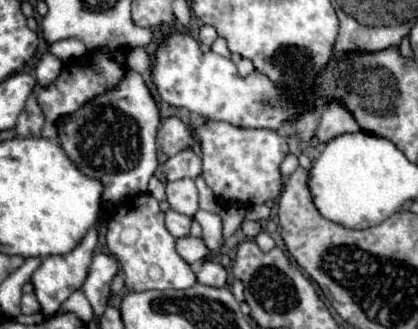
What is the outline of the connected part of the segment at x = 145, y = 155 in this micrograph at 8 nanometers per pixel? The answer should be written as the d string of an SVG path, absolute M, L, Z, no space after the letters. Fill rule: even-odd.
M129 71L117 89L95 97L77 113L63 117L59 127L61 147L71 161L87 175L99 177L105 185L103 203L117 205L135 193L147 193L147 183L157 169L157 129L159 105L155 103L143 77Z

